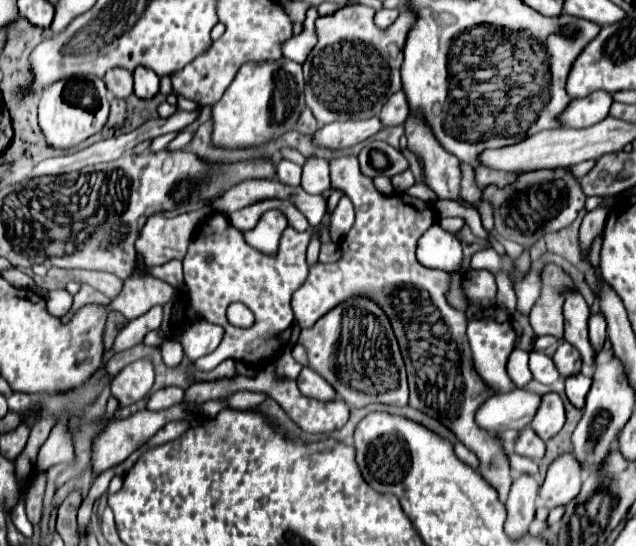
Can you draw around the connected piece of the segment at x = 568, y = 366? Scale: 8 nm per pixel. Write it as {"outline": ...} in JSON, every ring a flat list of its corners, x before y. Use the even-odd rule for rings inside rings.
{"outline":[[562,343,556,353,554,353,554,363,556,363,556,369,560,373,560,377,572,377,572,375,578,375,580,373,580,367,582,367,582,357,580,353,570,345,570,343]]}

